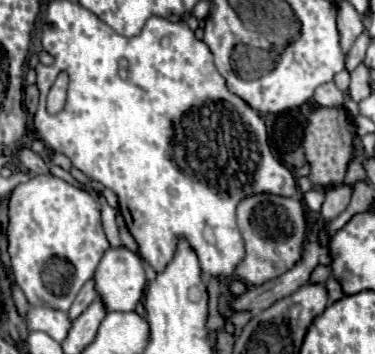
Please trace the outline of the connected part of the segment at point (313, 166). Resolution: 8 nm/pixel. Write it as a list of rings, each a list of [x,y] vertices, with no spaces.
[[[344,106],[332,108],[316,108],[310,114],[310,122],[304,136],[304,152],[310,164],[310,182],[316,186],[340,186],[344,182],[348,164],[354,160],[354,138],[356,138],[356,124]]]

